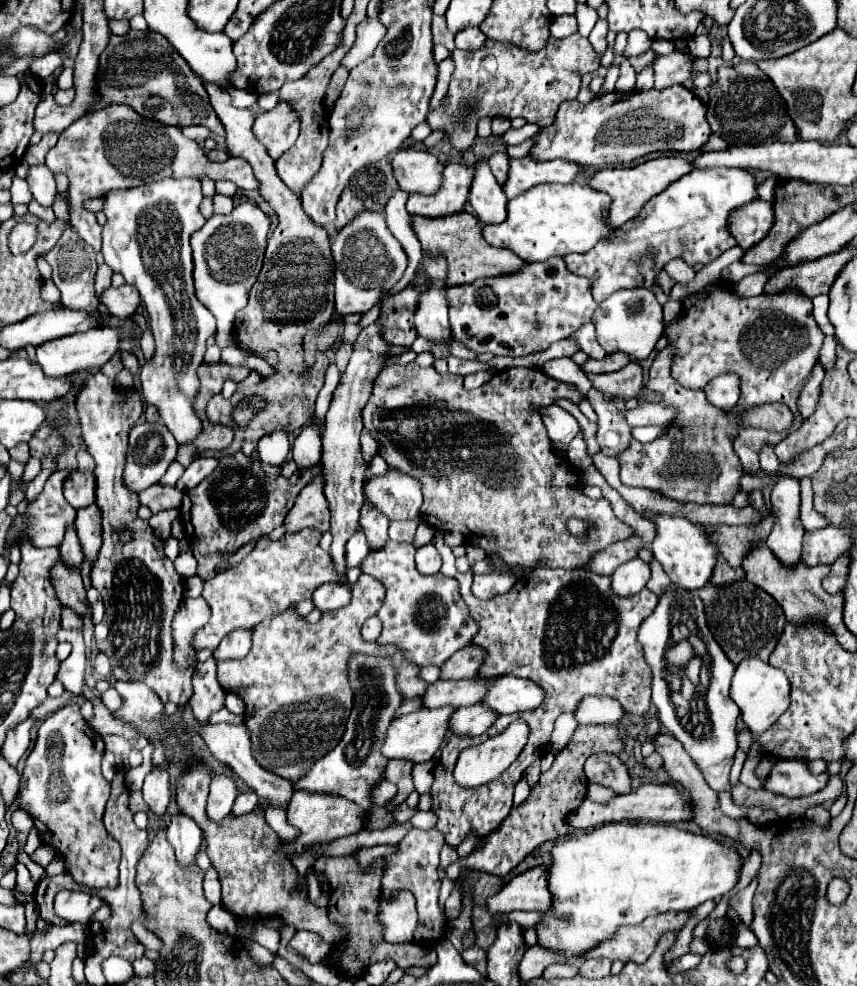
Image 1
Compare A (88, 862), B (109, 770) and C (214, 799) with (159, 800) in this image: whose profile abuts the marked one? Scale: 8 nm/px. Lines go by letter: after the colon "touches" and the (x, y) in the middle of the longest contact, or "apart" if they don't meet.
A: apart
B: apart
C: apart

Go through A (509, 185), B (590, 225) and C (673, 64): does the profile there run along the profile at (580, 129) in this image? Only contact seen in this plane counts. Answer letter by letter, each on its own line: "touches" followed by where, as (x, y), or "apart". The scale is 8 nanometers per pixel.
A: touches (555, 159)
B: apart
C: touches (666, 87)

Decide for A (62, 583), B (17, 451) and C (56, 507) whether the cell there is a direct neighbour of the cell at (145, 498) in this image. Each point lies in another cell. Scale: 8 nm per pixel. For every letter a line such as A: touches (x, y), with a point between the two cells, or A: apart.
A: apart
B: apart
C: apart

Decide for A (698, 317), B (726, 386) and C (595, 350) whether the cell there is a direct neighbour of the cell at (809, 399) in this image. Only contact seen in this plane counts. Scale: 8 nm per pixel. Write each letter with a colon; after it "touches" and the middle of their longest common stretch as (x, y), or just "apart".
A: touches (801, 389)
B: apart
C: apart

